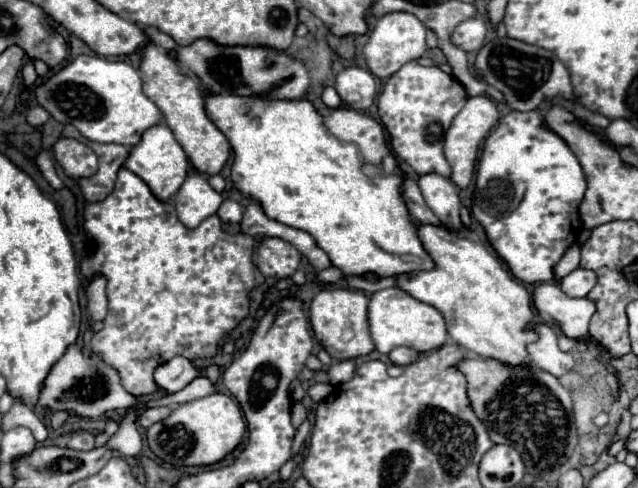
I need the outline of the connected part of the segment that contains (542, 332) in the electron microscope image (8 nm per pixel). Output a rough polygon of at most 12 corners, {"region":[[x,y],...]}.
{"region":[[534,324],[538,342],[528,346],[530,362],[560,378],[576,360],[558,348],[546,324]]}

